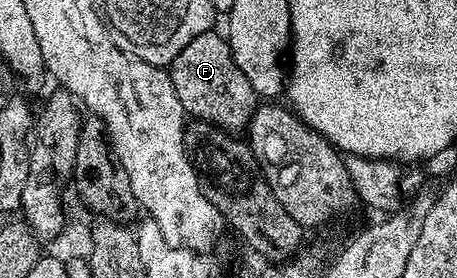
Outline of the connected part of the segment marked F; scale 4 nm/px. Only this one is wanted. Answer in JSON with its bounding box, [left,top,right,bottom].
[169,30,257,134]

